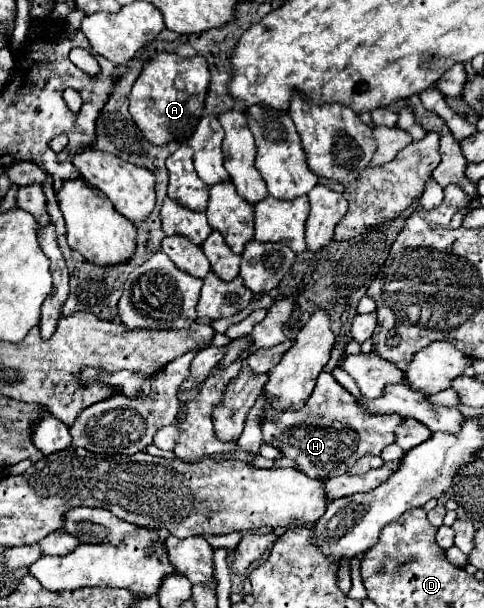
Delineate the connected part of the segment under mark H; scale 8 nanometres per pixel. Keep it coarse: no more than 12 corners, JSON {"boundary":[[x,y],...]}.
{"boundary":[[321,373],[301,409],[263,419],[263,441],[305,475],[345,473],[397,439]]}

